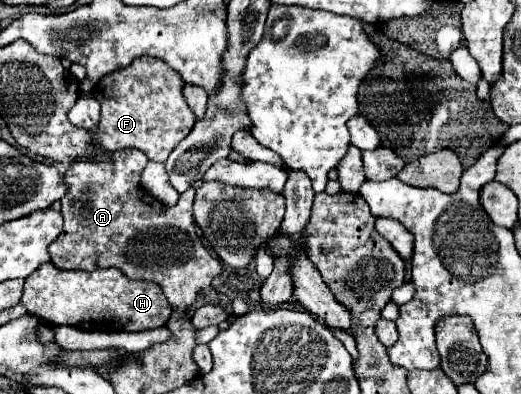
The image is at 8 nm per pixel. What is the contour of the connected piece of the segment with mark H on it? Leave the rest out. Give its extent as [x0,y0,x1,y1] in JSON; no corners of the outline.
[21,263,171,331]

